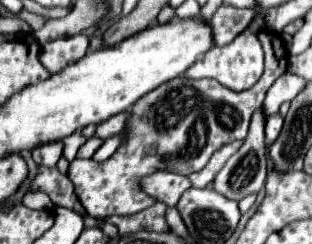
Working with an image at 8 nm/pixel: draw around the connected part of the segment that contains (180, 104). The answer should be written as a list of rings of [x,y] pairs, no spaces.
[[[259,32],[259,42],[265,52],[265,72],[253,88],[235,92],[223,88],[217,80],[173,78],[137,100],[137,106],[131,108],[127,138],[109,160],[97,164],[93,159],[76,158],[70,163],[67,176],[91,218],[103,220],[113,214],[125,216],[153,206],[157,200],[141,188],[145,176],[159,170],[189,176],[199,172],[221,146],[245,138],[245,118],[261,108],[261,100],[269,86],[288,68],[288,52],[277,32]]]

